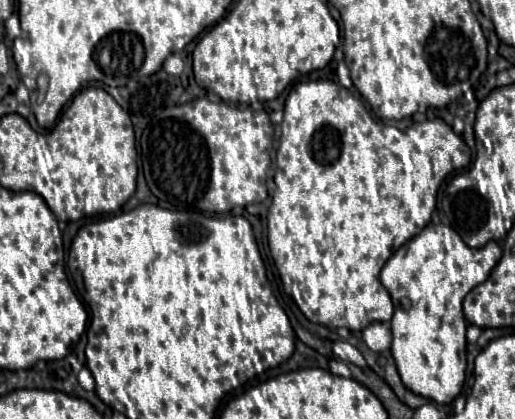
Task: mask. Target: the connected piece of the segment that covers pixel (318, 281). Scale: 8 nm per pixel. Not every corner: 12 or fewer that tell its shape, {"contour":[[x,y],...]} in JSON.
{"contour":[[334,81],[284,103],[268,243],[313,323],[392,319],[386,257],[470,149]]}

